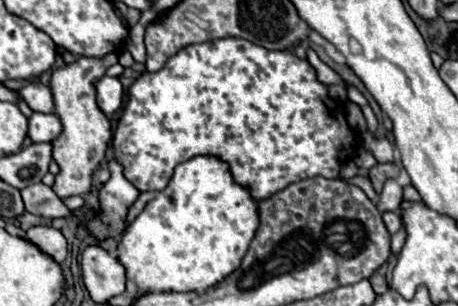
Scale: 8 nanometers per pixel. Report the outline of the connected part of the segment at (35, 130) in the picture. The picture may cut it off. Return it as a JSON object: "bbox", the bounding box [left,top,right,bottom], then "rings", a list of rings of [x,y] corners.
{"bbox":[28,113,62,143],"rings":[[[34,113],[28,119],[28,135],[34,143],[52,143],[62,133],[62,123],[56,115]]]}

